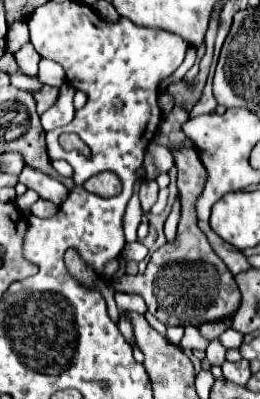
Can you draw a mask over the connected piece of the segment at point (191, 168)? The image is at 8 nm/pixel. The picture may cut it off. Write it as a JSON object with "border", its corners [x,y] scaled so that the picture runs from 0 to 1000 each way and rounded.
{"border":[[[696,373],[696,378],[665,378],[665,393],[688,424],[681,469],[696,484],[696,549],[688,549],[681,589],[658,609],[635,609],[619,624],[604,624],[581,639],[558,684],[450,694],[435,699],[435,724],[542,739],[565,759],[565,779],[635,815],[773,820],[788,810],[888,799],[927,764],[927,734],[919,719],[904,714],[896,689],[881,684],[865,659],[819,634],[796,594],[758,569],[750,509],[781,484],[796,454],[796,429],[781,424],[758,378]]]}

